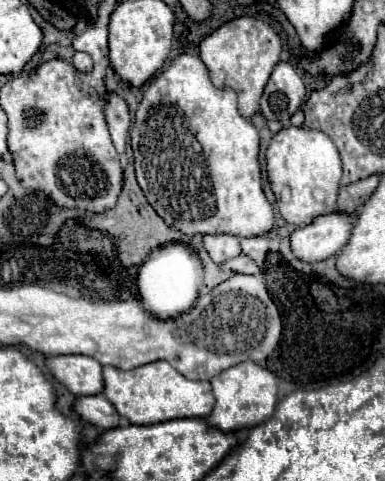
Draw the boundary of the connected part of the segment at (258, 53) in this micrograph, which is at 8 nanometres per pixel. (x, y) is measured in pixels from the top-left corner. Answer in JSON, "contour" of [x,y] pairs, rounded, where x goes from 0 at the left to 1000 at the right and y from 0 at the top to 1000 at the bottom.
{"contour":[[[662,33],[610,37],[564,58],[517,91],[517,116],[527,133],[548,146],[548,170],[558,170],[558,179],[569,183],[595,179],[616,191],[621,233],[636,245],[652,245],[662,233],[673,233],[673,204],[683,195],[704,146],[730,121],[730,104],[735,87],[714,58]]]}

